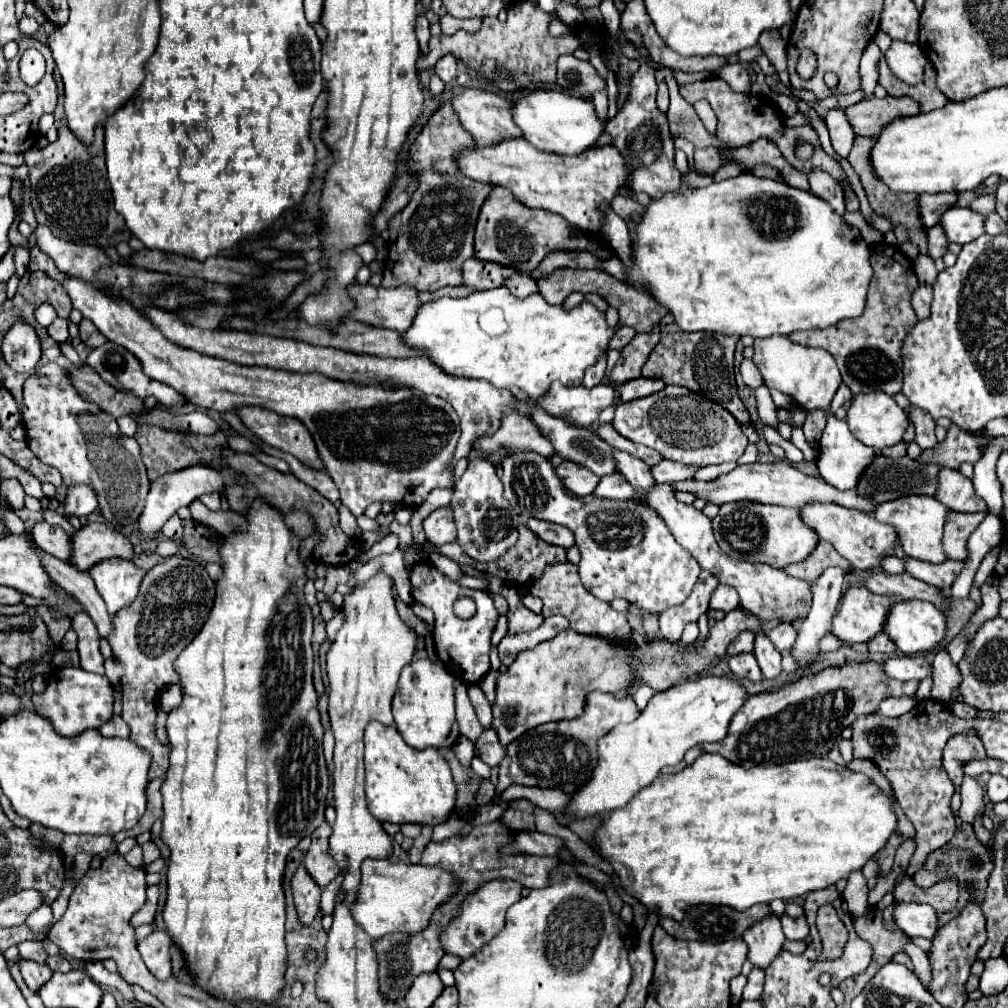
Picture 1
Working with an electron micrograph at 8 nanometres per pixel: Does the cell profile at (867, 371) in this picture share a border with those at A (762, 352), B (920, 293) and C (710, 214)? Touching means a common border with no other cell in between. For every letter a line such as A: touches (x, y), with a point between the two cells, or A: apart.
A: touches (819, 348)
B: touches (911, 303)
C: touches (849, 317)

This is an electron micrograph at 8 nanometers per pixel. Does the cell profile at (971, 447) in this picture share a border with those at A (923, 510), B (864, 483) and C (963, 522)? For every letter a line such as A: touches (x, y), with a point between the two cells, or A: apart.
A: apart
B: touches (929, 463)
C: apart

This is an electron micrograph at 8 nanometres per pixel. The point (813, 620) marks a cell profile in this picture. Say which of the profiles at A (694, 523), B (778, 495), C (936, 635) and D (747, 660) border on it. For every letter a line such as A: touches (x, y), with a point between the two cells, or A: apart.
A: touches (810, 604)
B: apart
C: apart
D: apart

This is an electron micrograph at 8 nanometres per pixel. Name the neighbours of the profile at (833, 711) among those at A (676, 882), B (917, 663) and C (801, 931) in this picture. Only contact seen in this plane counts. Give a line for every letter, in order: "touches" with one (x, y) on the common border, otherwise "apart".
A: touches (754, 766)
B: touches (894, 678)
C: apart

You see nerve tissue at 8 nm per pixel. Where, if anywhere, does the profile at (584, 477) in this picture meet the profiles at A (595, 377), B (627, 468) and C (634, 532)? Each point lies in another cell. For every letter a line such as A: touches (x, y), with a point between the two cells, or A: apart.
A: apart
B: apart
C: touches (566, 488)

